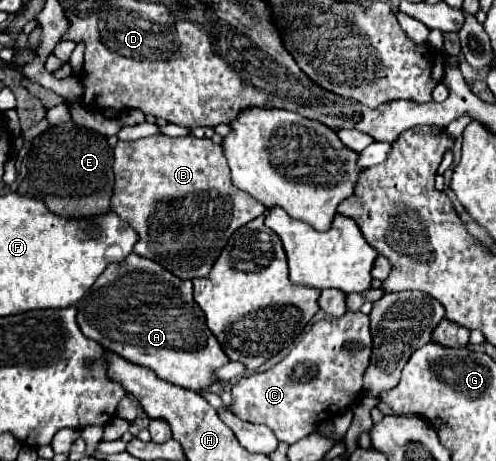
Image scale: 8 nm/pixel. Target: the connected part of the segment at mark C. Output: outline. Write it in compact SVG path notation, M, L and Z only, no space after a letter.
M347 311L339 319L317 321L283 361L233 385L231 411L243 421L267 425L279 441L291 445L313 433L321 421L359 401L371 347L369 317L361 311Z

